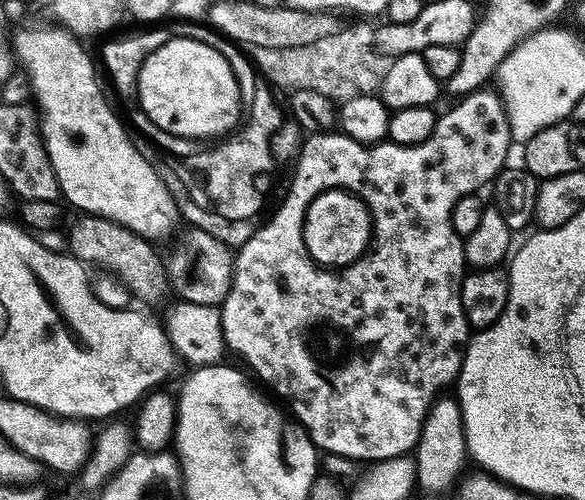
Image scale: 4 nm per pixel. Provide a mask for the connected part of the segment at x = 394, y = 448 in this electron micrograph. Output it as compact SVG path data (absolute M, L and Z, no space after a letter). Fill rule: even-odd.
M477 91L471 94L472 105L458 105L449 113L441 112L430 139L417 145L391 143L369 146L359 143L328 145L329 134L313 132L313 137L300 149L300 158L296 161L296 174L292 177L292 186L289 187L284 202L277 207L276 214L241 247L240 253L238 249L235 254L236 270L232 276L232 289L226 295L223 305L219 306L224 344L229 350L234 349L281 397L279 400L287 406L291 416L303 425L317 450L324 452L325 449L336 457L353 457L356 461L366 461L364 463L411 454L416 448L424 420L433 402L447 390L444 388L448 384L449 388L459 378L460 365L464 362L464 351L470 340L470 326L460 302L460 285L466 276L464 241L452 226L452 208L454 203L458 203L458 199L473 196L484 184L487 186L496 180L501 170L505 168L504 160L508 157L508 148L513 148L514 145L512 132L508 130L508 117L504 114L503 102L495 92L484 92ZM326 193L360 197L365 211L368 212L361 214L360 220L366 227L370 226L370 239L365 240L364 250L358 251L353 261L347 257L344 263L330 263L330 261L320 261L320 255L310 253L308 246L310 233L309 230L304 230L304 220L308 217L308 208L311 205L313 208L319 202L320 195Z

